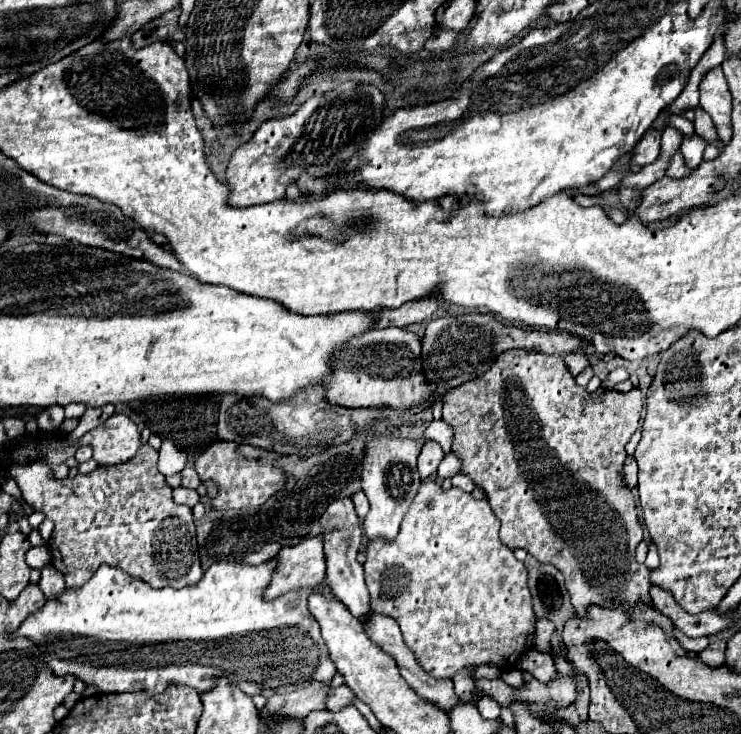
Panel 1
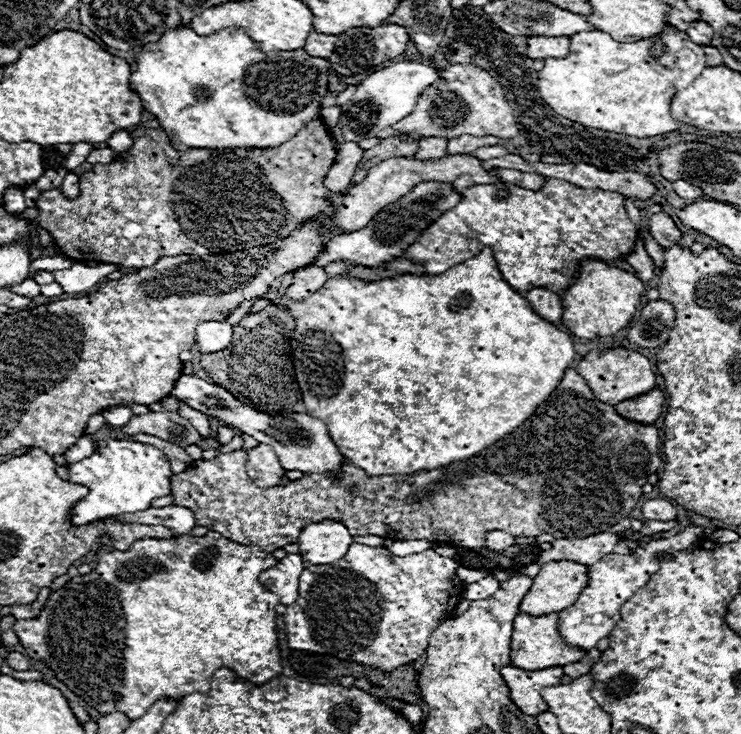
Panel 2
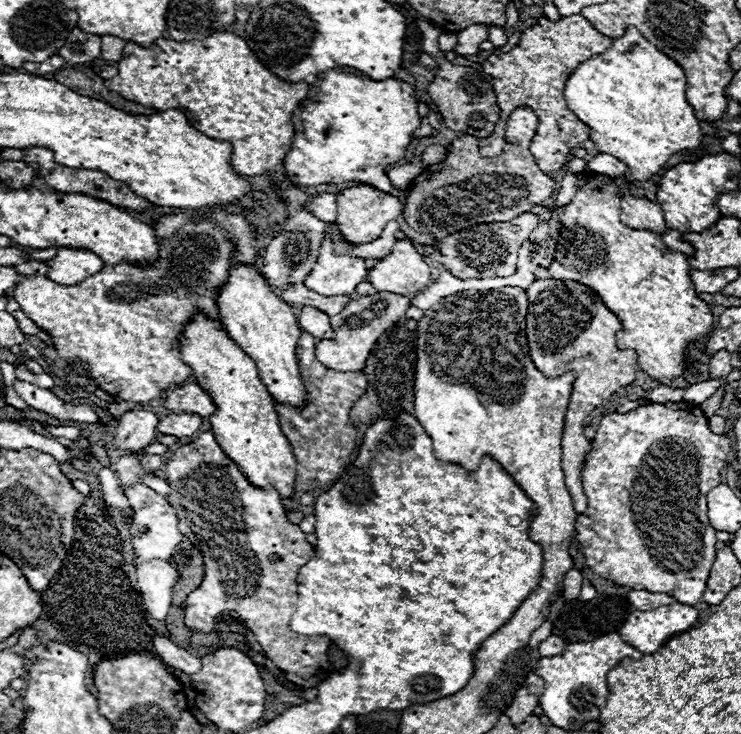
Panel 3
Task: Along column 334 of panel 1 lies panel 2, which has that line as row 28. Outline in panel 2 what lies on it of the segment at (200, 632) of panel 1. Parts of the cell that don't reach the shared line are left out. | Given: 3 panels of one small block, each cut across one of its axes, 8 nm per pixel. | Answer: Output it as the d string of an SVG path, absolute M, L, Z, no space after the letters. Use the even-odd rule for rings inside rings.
M668 24L662 34L628 44L616 42L600 30L578 32L570 40L568 56L560 60L548 58L538 72L536 88L556 114L584 128L634 138L660 136L682 126L670 116L670 100L706 68L702 48L688 34L678 34Z

